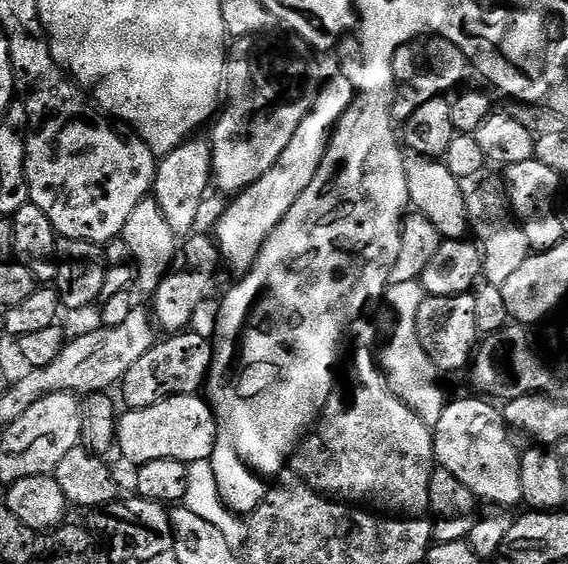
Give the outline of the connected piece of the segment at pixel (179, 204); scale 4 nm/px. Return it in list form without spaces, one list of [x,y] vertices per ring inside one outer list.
[[[191,135],[182,141],[171,153],[161,154],[154,167],[154,188],[152,196],[158,204],[164,223],[175,235],[190,235],[195,232],[194,224],[202,213],[202,200],[206,188],[211,188],[210,142],[205,136]]]

